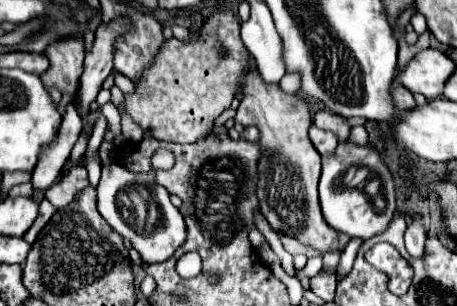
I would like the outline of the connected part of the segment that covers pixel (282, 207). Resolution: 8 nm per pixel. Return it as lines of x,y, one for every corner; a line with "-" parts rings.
255,69
245,75
243,81
243,101
237,109
235,123
243,127
255,125
259,129
259,181
257,199
261,213
269,221
273,231
295,237
299,243
319,251
321,255
329,251
343,251
349,243
349,235
333,231
319,207
317,183
321,175
321,155
309,139
311,113
305,99
299,95
285,95
279,85
265,85

